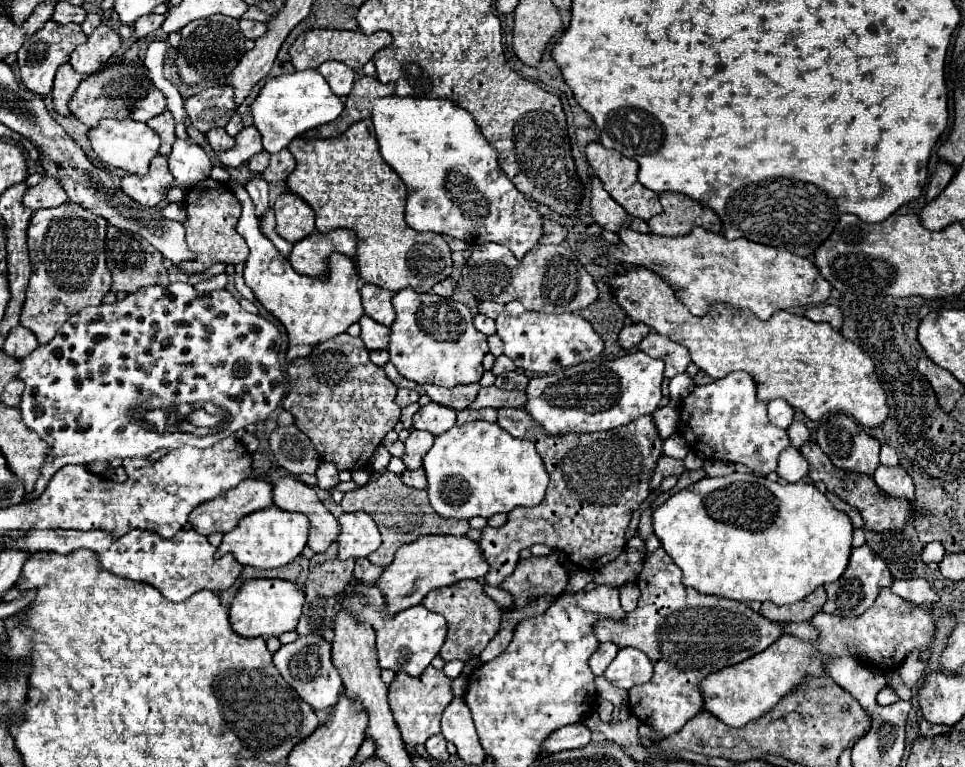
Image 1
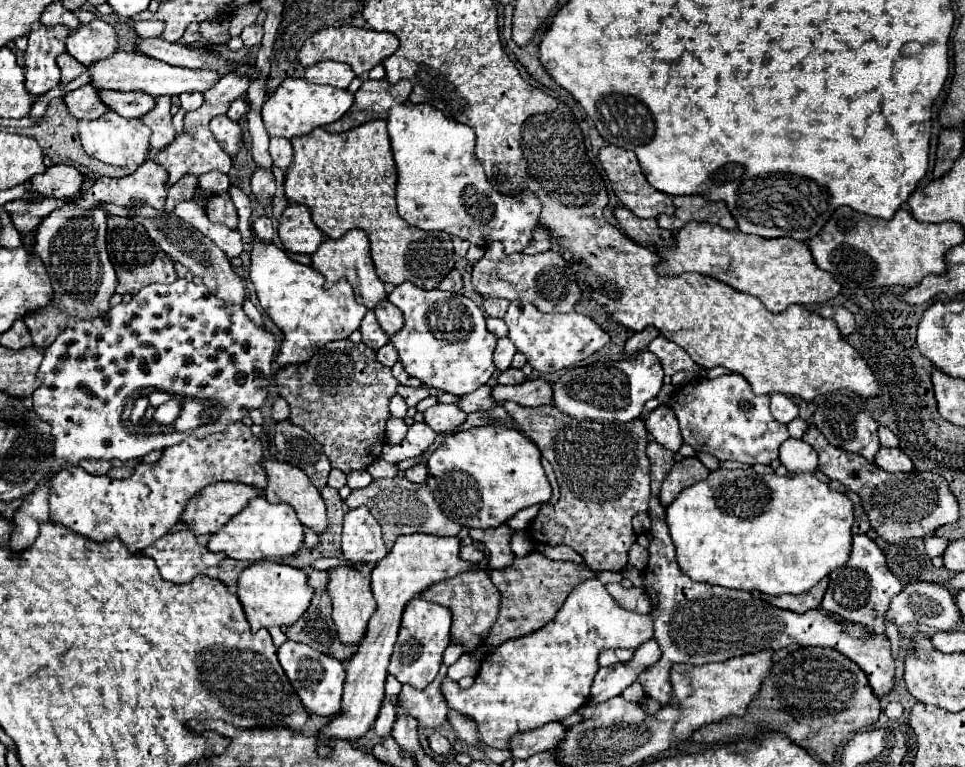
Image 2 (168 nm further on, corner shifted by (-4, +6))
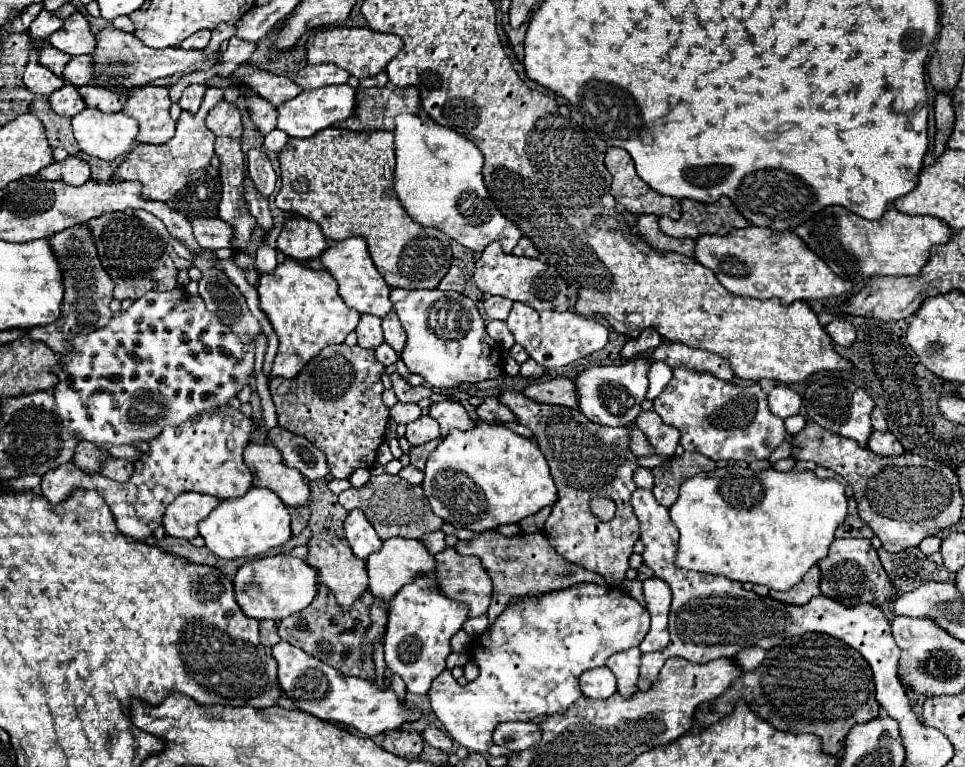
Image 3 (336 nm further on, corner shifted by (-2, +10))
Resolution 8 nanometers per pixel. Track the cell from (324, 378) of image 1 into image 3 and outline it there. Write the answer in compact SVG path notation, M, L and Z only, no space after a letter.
M344 343L326 347L320 355L308 361L308 365L300 371L296 379L282 379L276 377L270 381L270 393L276 405L278 413L278 425L286 431L292 431L294 435L306 437L310 443L314 443L320 451L324 451L330 467L330 475L334 479L350 479L350 475L366 467L370 469L376 461L376 451L380 443L384 441L384 431L388 423L388 407L382 403L382 373L384 365L380 365L374 357L374 351L362 349L358 345L348 347Z

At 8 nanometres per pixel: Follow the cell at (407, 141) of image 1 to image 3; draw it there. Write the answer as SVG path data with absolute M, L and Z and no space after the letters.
M402 113L396 117L396 173L394 189L406 213L426 227L444 231L460 245L482 251L492 241L502 245L504 253L512 253L522 237L520 229L512 225L492 203L482 181L484 157L474 143L460 133L440 127L430 117Z

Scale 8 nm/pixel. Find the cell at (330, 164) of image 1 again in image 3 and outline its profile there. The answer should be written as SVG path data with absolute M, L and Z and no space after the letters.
M324 129L316 137L290 139L278 153L282 189L274 203L320 225L324 237L344 241L352 235L366 239L370 257L390 287L434 289L452 263L450 239L412 221L394 191L394 135L390 131L352 133Z

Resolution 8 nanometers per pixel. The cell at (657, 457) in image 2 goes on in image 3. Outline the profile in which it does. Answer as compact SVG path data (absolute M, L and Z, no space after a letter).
M632 425L630 427L630 449L636 457L646 457L646 455L654 455L654 449L648 445L648 439L644 437L644 433Z

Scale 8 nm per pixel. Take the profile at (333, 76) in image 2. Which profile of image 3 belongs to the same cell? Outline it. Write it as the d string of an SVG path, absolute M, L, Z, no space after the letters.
M320 63L320 65L306 65L296 73L296 83L302 89L316 89L326 85L340 85L346 83L348 71L332 65L332 63Z

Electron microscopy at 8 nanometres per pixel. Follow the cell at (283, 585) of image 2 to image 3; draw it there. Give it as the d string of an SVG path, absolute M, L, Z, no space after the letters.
M274 555L246 561L234 577L234 593L240 609L252 619L280 621L306 609L318 593L318 571L292 555Z

